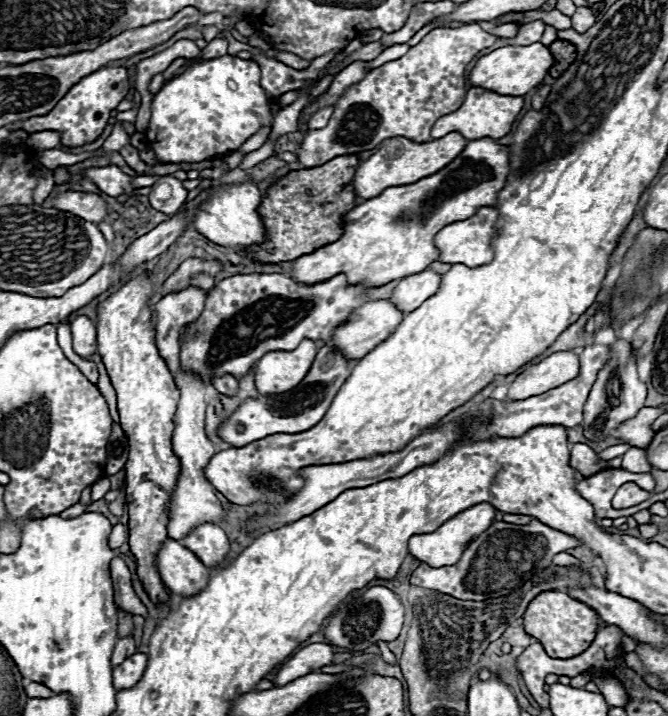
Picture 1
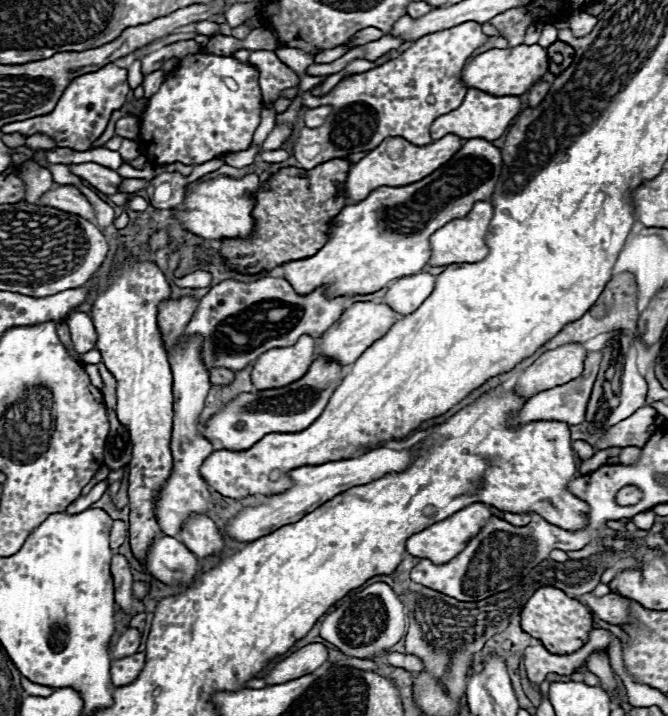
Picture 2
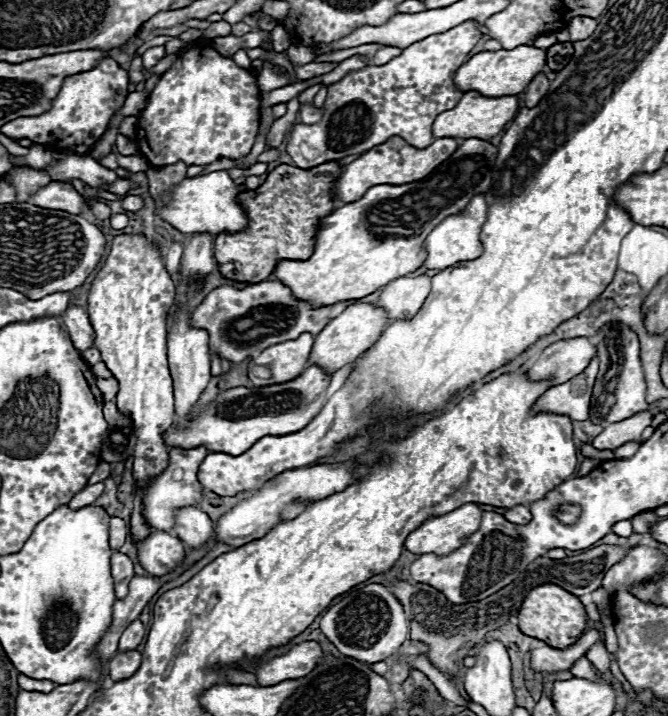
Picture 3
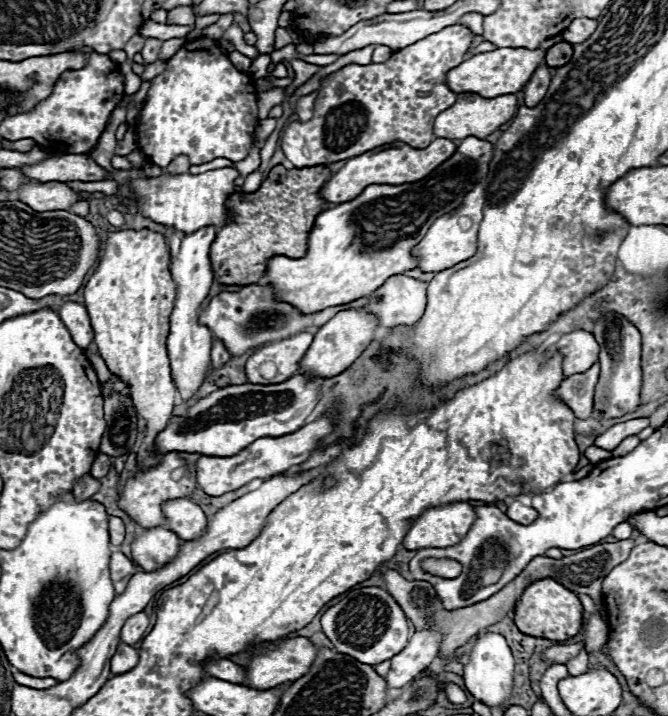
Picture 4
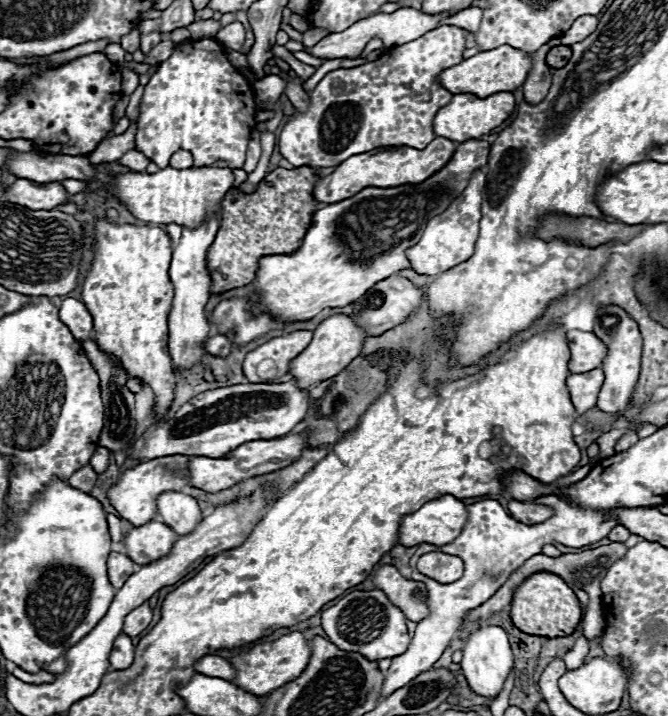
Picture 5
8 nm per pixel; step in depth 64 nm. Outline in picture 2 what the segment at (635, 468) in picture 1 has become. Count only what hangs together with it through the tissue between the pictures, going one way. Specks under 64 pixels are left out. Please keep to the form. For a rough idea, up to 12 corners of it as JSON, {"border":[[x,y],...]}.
{"border":[[634,446],[622,448],[620,464],[632,466],[640,458]]}

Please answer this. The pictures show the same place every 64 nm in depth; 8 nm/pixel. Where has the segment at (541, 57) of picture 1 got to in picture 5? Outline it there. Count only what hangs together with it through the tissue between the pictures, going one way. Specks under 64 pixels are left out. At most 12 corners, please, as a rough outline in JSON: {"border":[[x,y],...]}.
{"border":[[512,46],[478,52],[444,70],[452,94],[486,98],[520,88],[532,56]]}

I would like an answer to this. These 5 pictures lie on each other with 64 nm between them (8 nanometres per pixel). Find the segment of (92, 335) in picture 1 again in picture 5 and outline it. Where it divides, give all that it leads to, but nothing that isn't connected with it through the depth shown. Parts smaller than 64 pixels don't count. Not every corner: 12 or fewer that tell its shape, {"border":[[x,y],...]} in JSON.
{"border":[[66,298],[60,318],[80,344],[92,338],[84,302]]}

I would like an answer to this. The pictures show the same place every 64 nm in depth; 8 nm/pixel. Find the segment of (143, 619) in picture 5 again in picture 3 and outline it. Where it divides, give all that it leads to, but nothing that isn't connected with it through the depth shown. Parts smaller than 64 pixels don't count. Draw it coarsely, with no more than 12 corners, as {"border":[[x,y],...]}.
{"border":[[134,620],[120,636],[118,652],[136,650],[144,638],[144,624]]}

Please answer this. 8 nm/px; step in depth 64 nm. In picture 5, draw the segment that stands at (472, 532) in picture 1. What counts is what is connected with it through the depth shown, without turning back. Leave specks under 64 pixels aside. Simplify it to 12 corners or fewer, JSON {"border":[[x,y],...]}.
{"border":[[454,496],[404,516],[400,544],[444,546],[458,538],[466,504]]}

